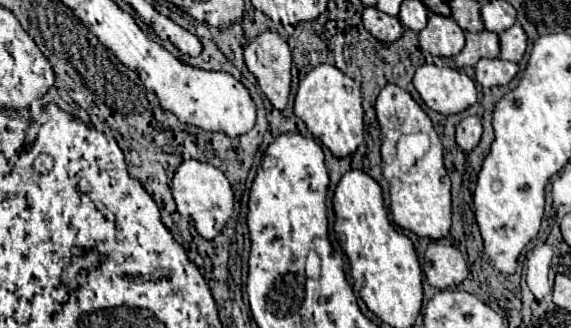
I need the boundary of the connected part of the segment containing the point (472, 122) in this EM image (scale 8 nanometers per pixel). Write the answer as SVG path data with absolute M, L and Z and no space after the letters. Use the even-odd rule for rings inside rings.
M465 117L459 125L457 125L457 145L469 153L477 147L479 139L481 139L481 133L483 133L483 127L481 127L481 121L479 117Z

